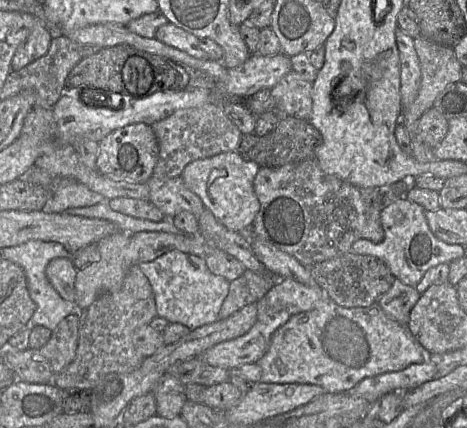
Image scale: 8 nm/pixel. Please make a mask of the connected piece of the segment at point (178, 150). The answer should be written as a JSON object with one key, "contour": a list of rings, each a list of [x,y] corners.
{"contour":[[[216,102],[179,109],[151,126],[159,145],[159,157],[152,176],[159,178],[181,176],[186,165],[194,160],[236,151],[243,136],[239,128],[226,116],[223,106]]]}

